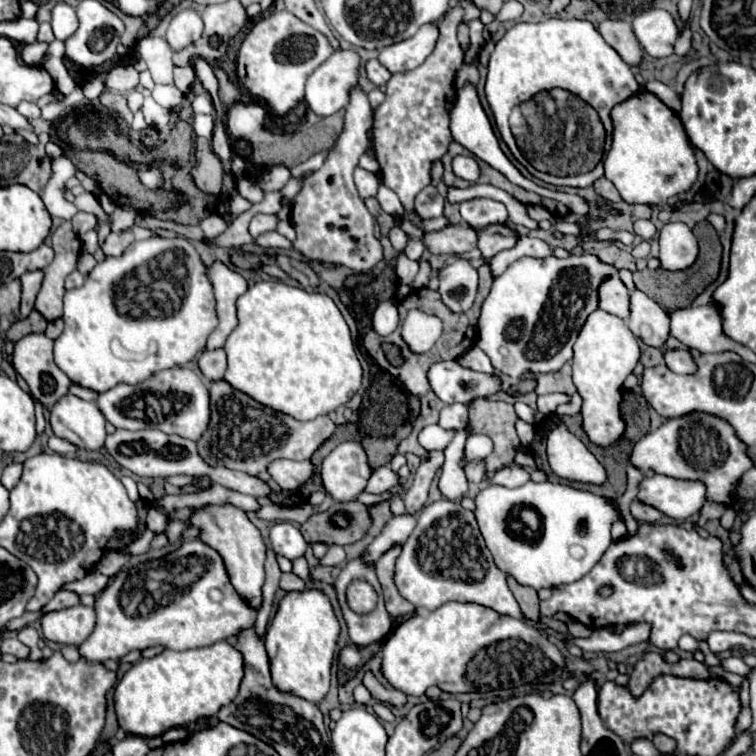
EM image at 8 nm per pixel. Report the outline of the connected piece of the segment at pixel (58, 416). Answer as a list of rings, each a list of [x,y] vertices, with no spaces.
[[[73,393],[63,395],[49,409],[49,425],[57,437],[63,437],[83,449],[101,449],[105,443],[105,417],[93,401],[83,401]]]

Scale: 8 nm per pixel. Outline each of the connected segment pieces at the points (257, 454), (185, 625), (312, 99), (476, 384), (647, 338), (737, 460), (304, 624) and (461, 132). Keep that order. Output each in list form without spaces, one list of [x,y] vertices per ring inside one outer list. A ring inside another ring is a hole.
[[[227,381],[211,383],[209,393],[211,423],[203,437],[197,441],[199,453],[209,465],[221,465],[249,475],[257,475],[279,457],[293,461],[303,461],[311,457],[313,451],[335,431],[335,423],[327,415],[319,415],[313,421],[301,423],[285,413],[277,413],[275,409],[253,401],[241,391],[235,391]]]
[[[185,541],[177,551],[165,557],[165,581],[163,595],[157,605],[149,605],[149,611],[137,611],[129,615],[121,607],[121,589],[131,573],[121,571],[113,577],[107,589],[97,597],[95,611],[97,623],[93,633],[79,645],[81,657],[89,663],[103,663],[107,659],[119,661],[135,649],[147,649],[163,645],[167,649],[183,651],[213,645],[221,639],[235,637],[241,629],[253,625],[257,613],[251,609],[231,587],[223,559],[215,549],[203,541]],[[195,571],[203,571],[195,579]]]
[[[335,51],[309,79],[305,101],[319,117],[329,117],[349,103],[349,89],[357,85],[361,59],[355,51]]]
[[[441,361],[427,371],[431,391],[443,403],[469,403],[477,397],[493,395],[501,389],[495,375],[483,375],[461,367],[457,361]]]
[[[629,291],[629,317],[627,327],[643,343],[651,347],[663,347],[669,337],[669,315],[643,291]]]
[[[689,413],[685,417],[667,419],[659,429],[647,433],[635,443],[629,461],[639,471],[653,469],[655,473],[677,479],[699,479],[707,485],[707,499],[727,505],[735,501],[741,473],[753,467],[753,461],[745,453],[745,445],[735,437],[731,425],[707,413]],[[721,451],[725,453],[723,459]]]
[[[287,591],[279,601],[279,609],[271,627],[265,633],[265,647],[271,659],[273,683],[283,691],[319,703],[329,691],[329,677],[339,631],[341,625],[329,597],[323,591]]]
[[[471,83],[463,85],[463,89],[459,89],[459,93],[457,93],[457,101],[455,101],[455,107],[453,107],[453,111],[451,111],[451,125],[449,125],[449,129],[451,129],[451,135],[453,135],[453,139],[455,139],[457,143],[461,143],[461,145],[463,145],[465,149],[469,149],[475,157],[483,159],[485,163],[489,163],[489,165],[495,167],[497,171],[501,171],[511,183],[515,183],[515,185],[519,185],[519,187],[523,187],[523,189],[527,189],[527,191],[535,191],[535,193],[539,193],[539,195],[543,195],[543,197],[551,197],[551,199],[557,197],[557,191],[549,191],[549,189],[537,187],[533,181],[525,179],[525,177],[513,167],[513,163],[505,157],[505,153],[501,151],[499,141],[497,141],[497,137],[495,137],[495,133],[493,133],[493,129],[491,129],[491,123],[489,123],[489,119],[487,119],[483,107],[481,107],[481,103],[479,103],[477,91],[475,91],[475,87],[473,87]]]

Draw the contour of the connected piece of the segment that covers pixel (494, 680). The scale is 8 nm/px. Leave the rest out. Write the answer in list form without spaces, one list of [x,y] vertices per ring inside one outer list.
[[[445,603],[435,611],[417,613],[403,621],[381,647],[381,673],[387,683],[407,695],[419,697],[427,687],[437,685],[445,693],[513,689],[527,683],[555,683],[565,673],[565,659],[557,655],[557,647],[547,639],[539,639],[539,631],[527,627],[513,617],[501,617],[491,609],[473,603]]]

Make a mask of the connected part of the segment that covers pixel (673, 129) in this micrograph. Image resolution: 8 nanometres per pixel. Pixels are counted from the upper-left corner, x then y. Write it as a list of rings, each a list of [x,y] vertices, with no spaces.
[[[637,91],[627,101],[611,109],[613,143],[603,159],[605,177],[617,187],[625,203],[665,205],[669,197],[685,193],[697,179],[693,147],[683,123],[659,97],[649,91]]]

